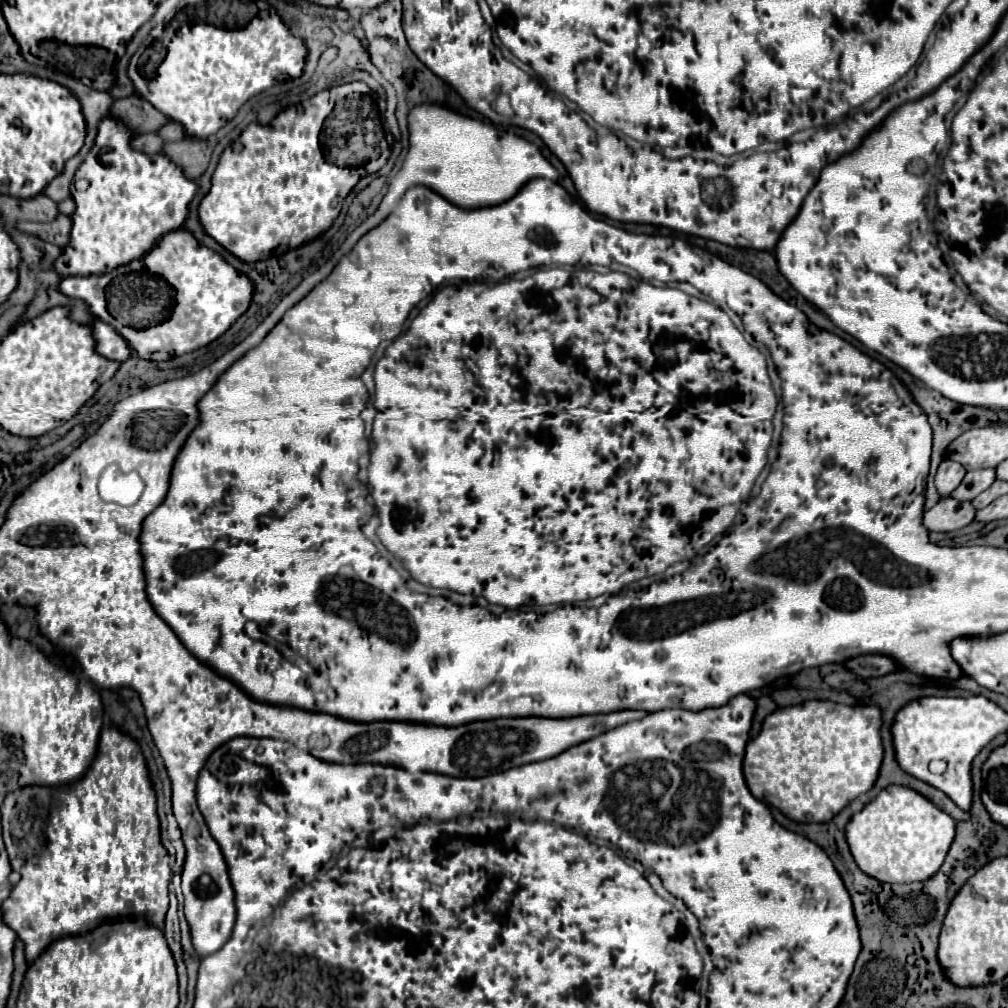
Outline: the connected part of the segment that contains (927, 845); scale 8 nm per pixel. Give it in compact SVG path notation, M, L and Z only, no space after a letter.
M887 786L847 824L847 842L857 866L881 882L909 884L931 878L943 864L955 838L955 820L931 804L923 794Z

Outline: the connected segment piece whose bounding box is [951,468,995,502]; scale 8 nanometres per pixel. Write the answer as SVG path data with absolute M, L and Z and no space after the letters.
M983 468L983 470L973 470L967 472L963 482L959 484L959 488L955 488L955 492L951 492L951 496L959 502L965 500L973 500L975 496L979 496L987 486L991 486L991 482L995 480L995 470L993 468Z

